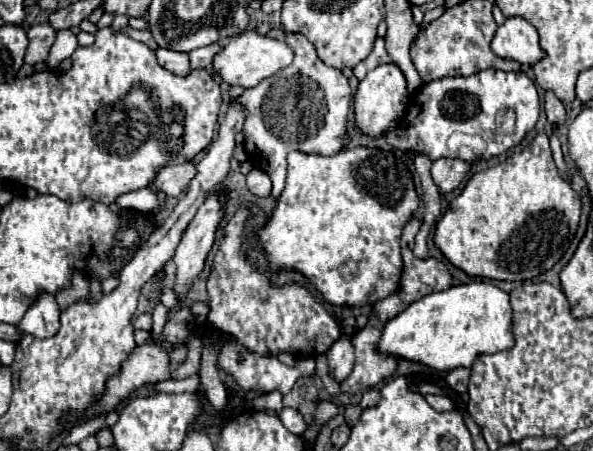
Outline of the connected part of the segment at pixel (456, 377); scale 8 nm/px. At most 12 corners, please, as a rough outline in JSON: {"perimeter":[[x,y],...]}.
{"perimeter":[[454,368],[446,382],[460,394],[466,392],[470,368]]}

